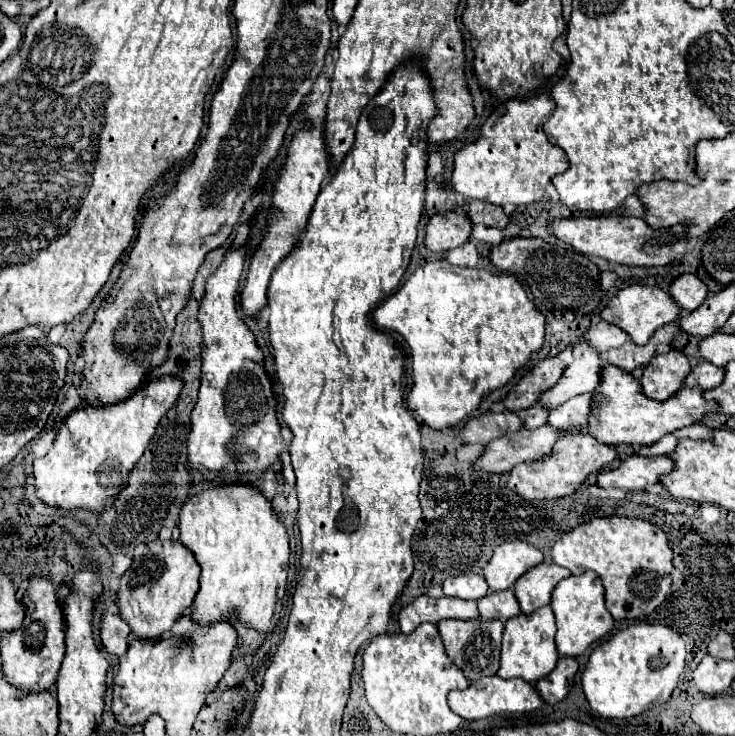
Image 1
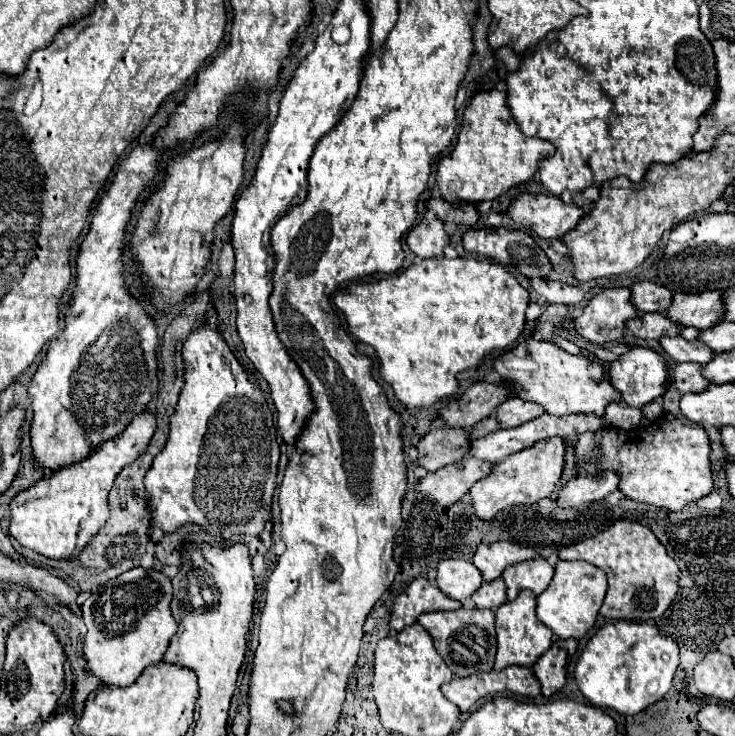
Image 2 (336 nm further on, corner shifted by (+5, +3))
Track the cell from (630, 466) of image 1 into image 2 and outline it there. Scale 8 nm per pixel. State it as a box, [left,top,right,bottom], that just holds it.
[557,471,619,507]

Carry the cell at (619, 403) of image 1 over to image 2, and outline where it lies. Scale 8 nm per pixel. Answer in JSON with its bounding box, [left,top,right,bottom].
[493,341,619,417]

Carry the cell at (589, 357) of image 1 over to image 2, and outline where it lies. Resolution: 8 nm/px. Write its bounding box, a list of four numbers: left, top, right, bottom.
[497,395,545,429]

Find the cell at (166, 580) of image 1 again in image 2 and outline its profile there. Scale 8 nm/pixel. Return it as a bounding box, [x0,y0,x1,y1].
[81,567,177,687]

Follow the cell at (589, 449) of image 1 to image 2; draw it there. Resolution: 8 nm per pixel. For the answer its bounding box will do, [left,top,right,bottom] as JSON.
[469,437,565,521]

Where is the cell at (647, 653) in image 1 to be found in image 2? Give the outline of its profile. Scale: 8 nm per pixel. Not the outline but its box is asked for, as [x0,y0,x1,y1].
[575,621,679,715]

